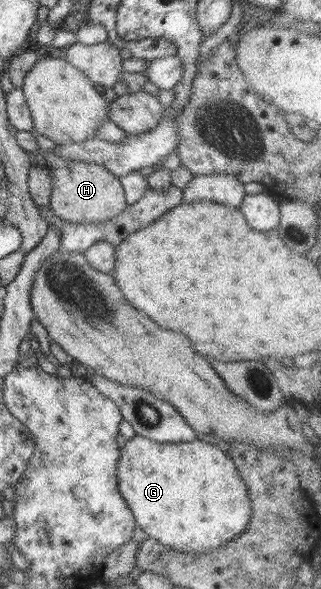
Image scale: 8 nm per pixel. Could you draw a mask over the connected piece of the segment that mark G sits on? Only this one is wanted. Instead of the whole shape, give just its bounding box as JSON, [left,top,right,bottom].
[117,435,250,553]

